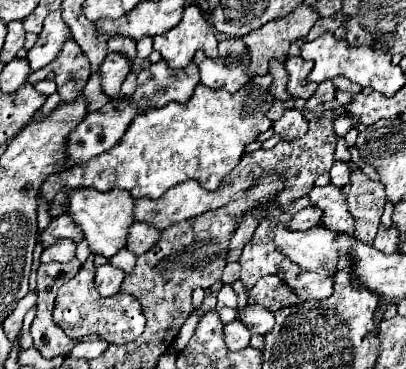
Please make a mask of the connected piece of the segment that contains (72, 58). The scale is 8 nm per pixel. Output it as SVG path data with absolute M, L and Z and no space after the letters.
M74 39L64 43L60 55L52 63L42 67L40 71L30 73L28 81L34 85L34 83L46 79L50 73L54 75L54 83L58 85L60 99L66 103L76 101L76 97L82 93L82 89L90 77L90 63Z

